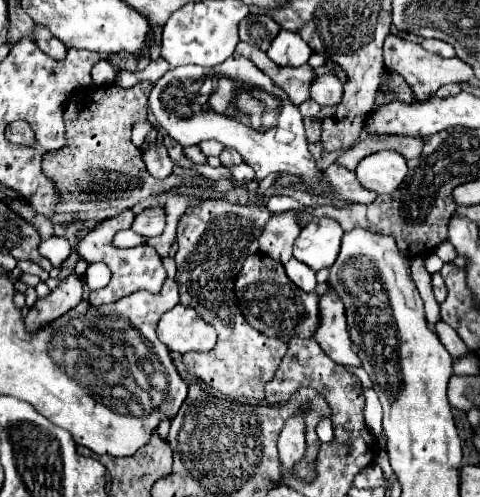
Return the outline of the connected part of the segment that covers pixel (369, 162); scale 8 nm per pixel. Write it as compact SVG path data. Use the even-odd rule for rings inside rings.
M378 151L362 159L356 167L356 177L364 189L374 193L392 193L406 177L406 159L396 151Z

